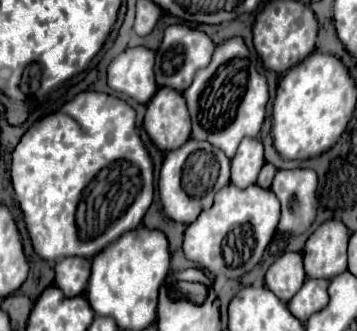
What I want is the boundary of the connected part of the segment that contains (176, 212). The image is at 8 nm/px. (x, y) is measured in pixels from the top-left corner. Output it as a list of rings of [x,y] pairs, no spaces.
[[[190,138],[182,148],[166,152],[158,182],[164,212],[176,222],[192,224],[202,210],[212,206],[218,186],[224,188],[228,182],[230,182],[230,160],[212,144]]]

